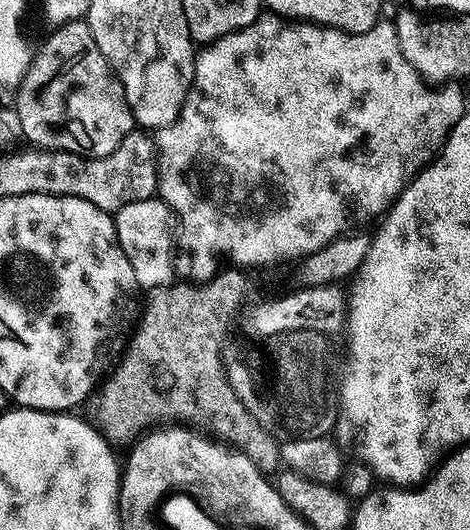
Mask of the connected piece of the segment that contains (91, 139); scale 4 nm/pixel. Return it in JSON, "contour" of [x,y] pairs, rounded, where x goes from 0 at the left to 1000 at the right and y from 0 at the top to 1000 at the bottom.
{"contour":[[[155,36],[113,57],[70,106],[66,128],[34,174],[47,260],[81,281],[143,285],[187,300],[221,296],[289,240],[260,157],[213,100],[213,85],[204,85],[183,42]]]}

